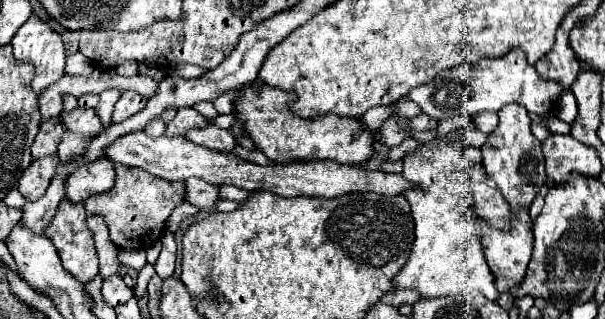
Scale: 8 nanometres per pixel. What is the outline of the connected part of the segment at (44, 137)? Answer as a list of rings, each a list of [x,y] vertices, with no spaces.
[[[57,116],[41,122],[39,134],[35,136],[35,142],[31,144],[33,158],[43,158],[43,156],[55,154],[59,142],[61,142],[61,134],[63,134],[63,124]]]

